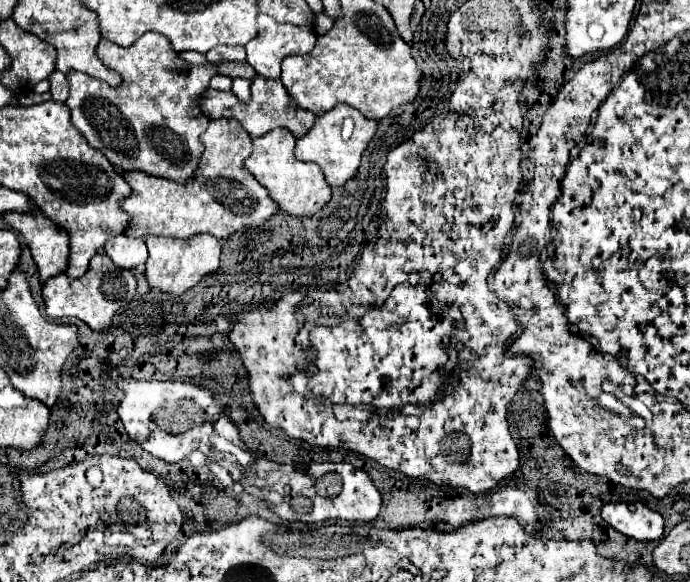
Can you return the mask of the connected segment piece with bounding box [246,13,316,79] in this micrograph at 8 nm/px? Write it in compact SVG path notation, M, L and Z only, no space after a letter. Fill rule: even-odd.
M258 15L258 35L246 45L246 61L258 75L280 77L280 61L292 53L308 53L316 43L312 27L296 27L290 23L276 23L272 17Z

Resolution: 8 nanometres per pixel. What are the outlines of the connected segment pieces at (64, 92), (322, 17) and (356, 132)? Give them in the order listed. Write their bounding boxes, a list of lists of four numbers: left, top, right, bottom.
[[48,71,68,101],[314,11,332,35],[296,105,376,187]]

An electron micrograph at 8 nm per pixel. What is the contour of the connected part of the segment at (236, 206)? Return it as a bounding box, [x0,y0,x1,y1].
[120,119,276,239]

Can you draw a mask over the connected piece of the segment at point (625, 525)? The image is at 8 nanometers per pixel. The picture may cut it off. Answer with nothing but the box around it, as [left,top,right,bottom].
[602,503,664,541]

